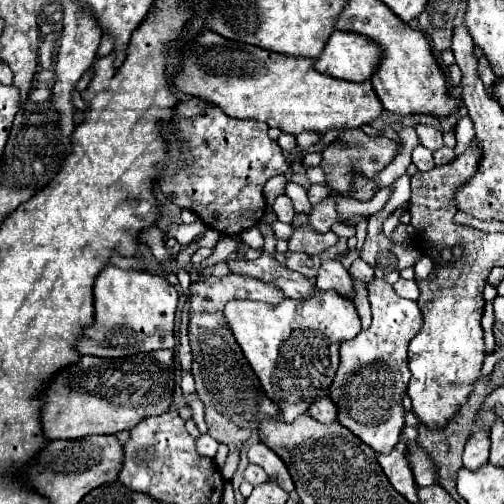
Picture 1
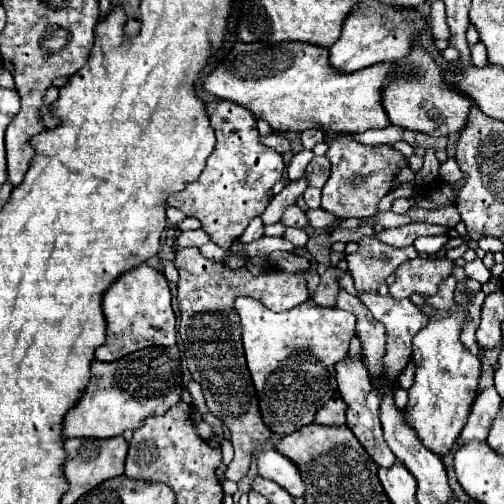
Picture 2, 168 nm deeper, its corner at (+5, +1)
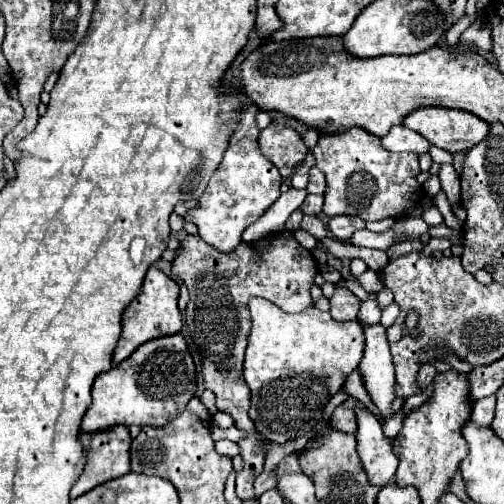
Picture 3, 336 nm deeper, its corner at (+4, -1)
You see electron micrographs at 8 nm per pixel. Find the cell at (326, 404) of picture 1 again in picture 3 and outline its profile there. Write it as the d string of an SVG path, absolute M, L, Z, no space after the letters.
M349 397L347 401L343 401L331 415L331 429L337 431L345 431L345 433L355 433L357 431L357 423L355 423L355 403L357 399Z

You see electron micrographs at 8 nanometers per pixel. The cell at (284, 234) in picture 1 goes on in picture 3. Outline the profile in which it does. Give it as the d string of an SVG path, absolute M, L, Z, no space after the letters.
M299 229L299 231L295 231L293 235L295 235L295 239L297 239L297 243L299 243L301 247L305 247L305 249L309 249L309 251L311 251L311 249L315 249L317 239L315 239L313 235L309 235L307 231L301 231L301 229Z

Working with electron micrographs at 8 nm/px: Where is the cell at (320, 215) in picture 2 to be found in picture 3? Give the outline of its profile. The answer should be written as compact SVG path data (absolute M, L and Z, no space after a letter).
M339 215L339 217L329 217L327 227L329 227L329 231L333 233L335 239L347 241L357 229L363 229L363 227L365 227L365 221L361 221L359 217L345 217L345 215Z

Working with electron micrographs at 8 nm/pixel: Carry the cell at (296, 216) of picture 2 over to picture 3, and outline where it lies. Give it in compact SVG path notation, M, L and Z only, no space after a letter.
M305 215L303 221L301 221L301 229L311 233L317 241L323 241L327 237L327 229L325 229L325 223L319 219L319 217L309 217Z

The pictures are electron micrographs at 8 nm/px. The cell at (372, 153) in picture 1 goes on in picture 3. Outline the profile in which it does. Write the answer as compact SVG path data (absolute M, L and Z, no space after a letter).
M313 167L313 169L309 171L307 191L309 191L309 193L319 193L319 195L325 191L325 175L323 175L317 167Z

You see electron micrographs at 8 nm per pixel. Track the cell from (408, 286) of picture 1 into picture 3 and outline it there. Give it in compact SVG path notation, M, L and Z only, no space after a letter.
M393 302L386 309L382 311L380 322L385 327L390 327L400 313L398 305Z

